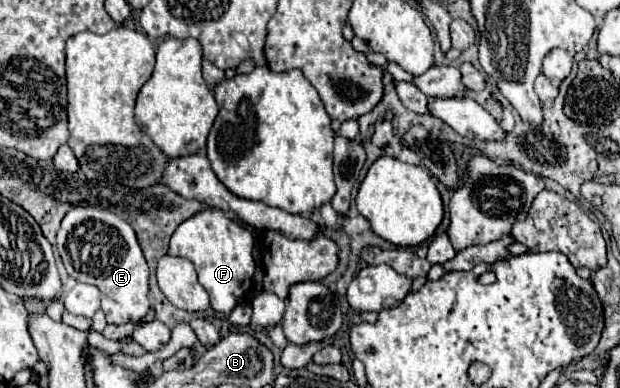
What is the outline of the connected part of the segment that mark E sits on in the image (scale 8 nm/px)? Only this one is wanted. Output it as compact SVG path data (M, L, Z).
M74 206L62 220L56 236L56 246L66 266L66 272L84 284L92 284L102 292L102 310L108 324L140 324L150 312L148 298L148 264L138 246L132 226L114 212Z

